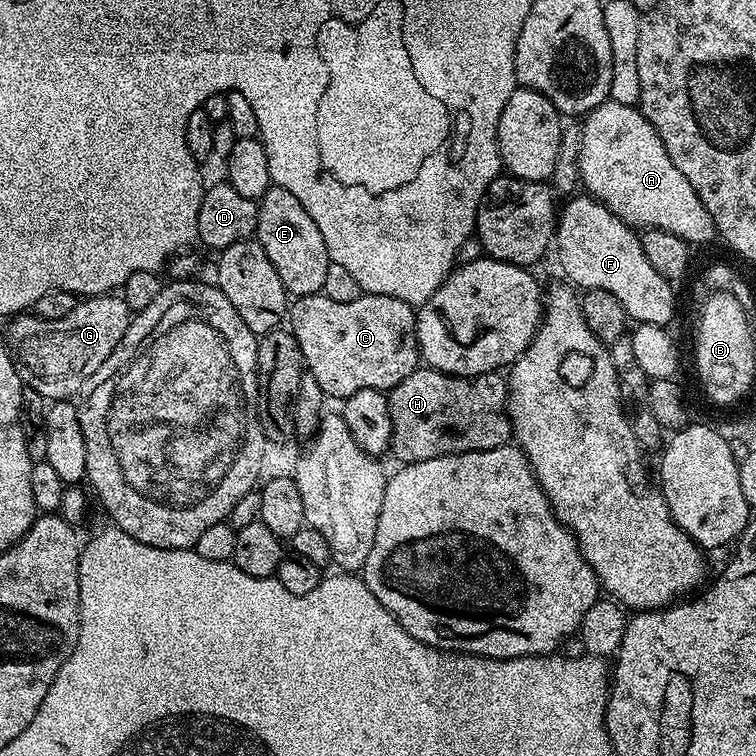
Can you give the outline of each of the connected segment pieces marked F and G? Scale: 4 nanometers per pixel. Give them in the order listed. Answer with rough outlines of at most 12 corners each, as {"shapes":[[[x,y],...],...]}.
{"shapes":[[[601,200],[563,201],[567,283],[607,290],[629,321],[671,325],[673,285]],[[123,295],[68,316],[21,314],[6,333],[20,380],[75,397],[122,342]]]}

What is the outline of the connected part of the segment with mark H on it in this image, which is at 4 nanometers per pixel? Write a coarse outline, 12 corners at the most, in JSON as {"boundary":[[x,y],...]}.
{"boundary":[[418,366],[387,393],[401,465],[513,439],[499,371]]}

